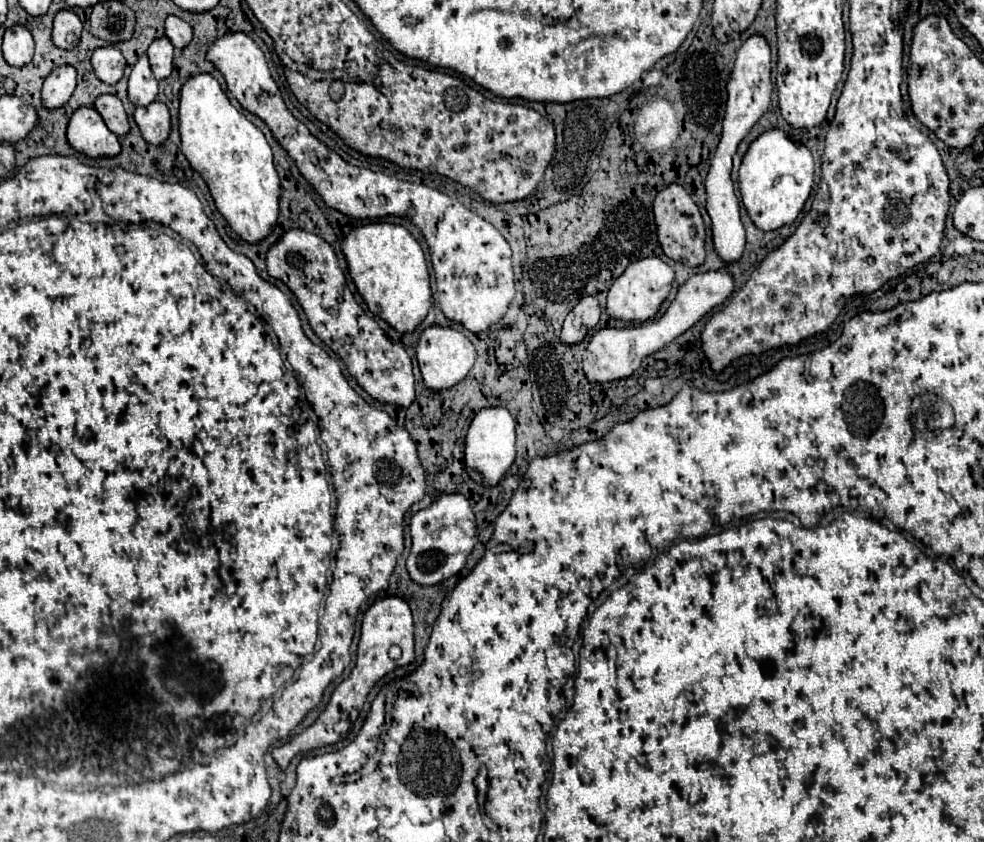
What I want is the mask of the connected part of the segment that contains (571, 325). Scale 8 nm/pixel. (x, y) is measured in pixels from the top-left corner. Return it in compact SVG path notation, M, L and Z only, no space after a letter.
M584 296L566 316L560 340L570 346L582 342L584 336L598 324L598 320L600 320L598 300L594 296Z

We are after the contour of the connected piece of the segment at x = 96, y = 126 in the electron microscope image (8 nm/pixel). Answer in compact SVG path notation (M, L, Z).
M78 108L70 116L66 138L76 152L90 158L118 156L122 150L118 136L106 128L102 116L94 108Z

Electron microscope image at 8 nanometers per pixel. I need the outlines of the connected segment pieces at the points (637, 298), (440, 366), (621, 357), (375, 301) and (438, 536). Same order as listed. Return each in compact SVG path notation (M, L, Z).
M642 258L638 262L632 262L620 278L614 280L614 284L608 290L608 306L606 312L614 320L624 322L644 322L656 316L660 304L666 300L670 288L674 282L674 270L662 262L660 258Z
M430 326L420 334L420 340L416 346L416 358L418 358L424 384L430 390L446 390L466 378L466 374L474 366L476 350L462 332L454 328L444 328L444 326Z
M700 272L688 278L686 284L680 286L676 298L668 306L662 318L644 322L634 328L602 328L598 330L586 352L584 352L584 374L590 382L612 382L620 378L628 378L640 362L654 354L656 350L670 344L674 338L684 334L688 328L692 328L704 314L708 314L712 308L720 306L734 290L734 276L730 272Z
M364 224L346 236L342 252L346 256L348 272L358 288L358 294L370 312L386 320L398 332L414 332L414 328L426 318L432 306L426 258L414 236L396 224Z
M442 494L428 508L424 508L412 516L412 520L410 520L412 550L406 560L406 566L408 566L408 574L414 582L418 582L422 586L432 586L432 584L438 584L438 582L458 574L464 568L464 564L476 544L476 536L468 536L462 528L464 520L474 522L474 514L472 514L468 500L462 494Z

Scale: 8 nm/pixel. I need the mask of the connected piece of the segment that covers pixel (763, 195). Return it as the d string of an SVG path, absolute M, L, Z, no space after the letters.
M770 128L748 146L740 164L738 182L742 202L752 222L760 230L776 230L784 224L792 224L804 208L814 184L814 160L804 144L794 142L778 128Z

